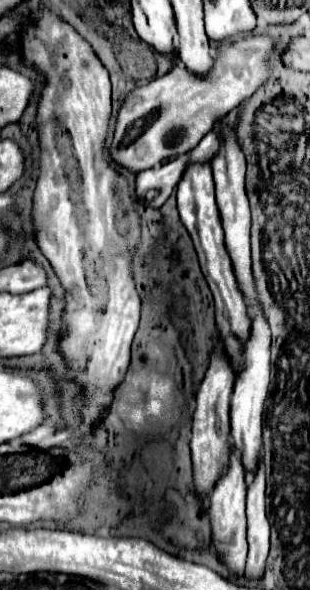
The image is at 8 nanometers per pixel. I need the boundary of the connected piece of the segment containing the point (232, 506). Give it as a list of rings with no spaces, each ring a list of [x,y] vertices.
[[[230,437],[230,457],[224,473],[216,481],[216,485],[210,491],[210,521],[212,521],[212,541],[220,553],[220,559],[234,569],[236,573],[244,571],[246,565],[246,469],[242,463],[242,455],[236,449],[232,437]]]

